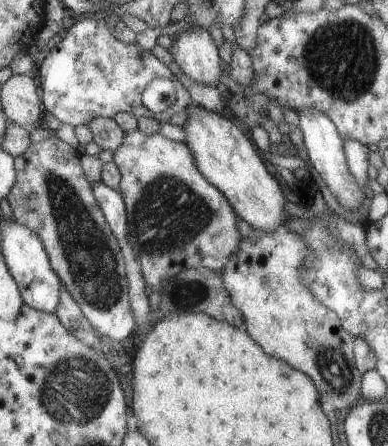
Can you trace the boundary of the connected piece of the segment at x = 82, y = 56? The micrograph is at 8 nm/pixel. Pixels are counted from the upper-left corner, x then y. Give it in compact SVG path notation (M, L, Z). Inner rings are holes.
M82 16L71 27L66 30L66 35L56 47L50 50L48 55L42 61L42 65L37 70L38 79L40 80L40 89L42 90L42 108L51 113L62 124L88 125L90 119L99 117L112 118L119 112L130 113L134 118L146 117L154 120L167 119L174 113L181 112L190 103L190 95L186 93L186 89L180 85L180 81L170 73L166 64L161 63L151 51L142 49L136 42L132 44L121 43L118 39L114 39L108 32L105 17ZM164 77L174 85L175 99L174 103L164 109L162 112L151 113L142 103L140 103L140 95L144 91L144 87L150 81Z

